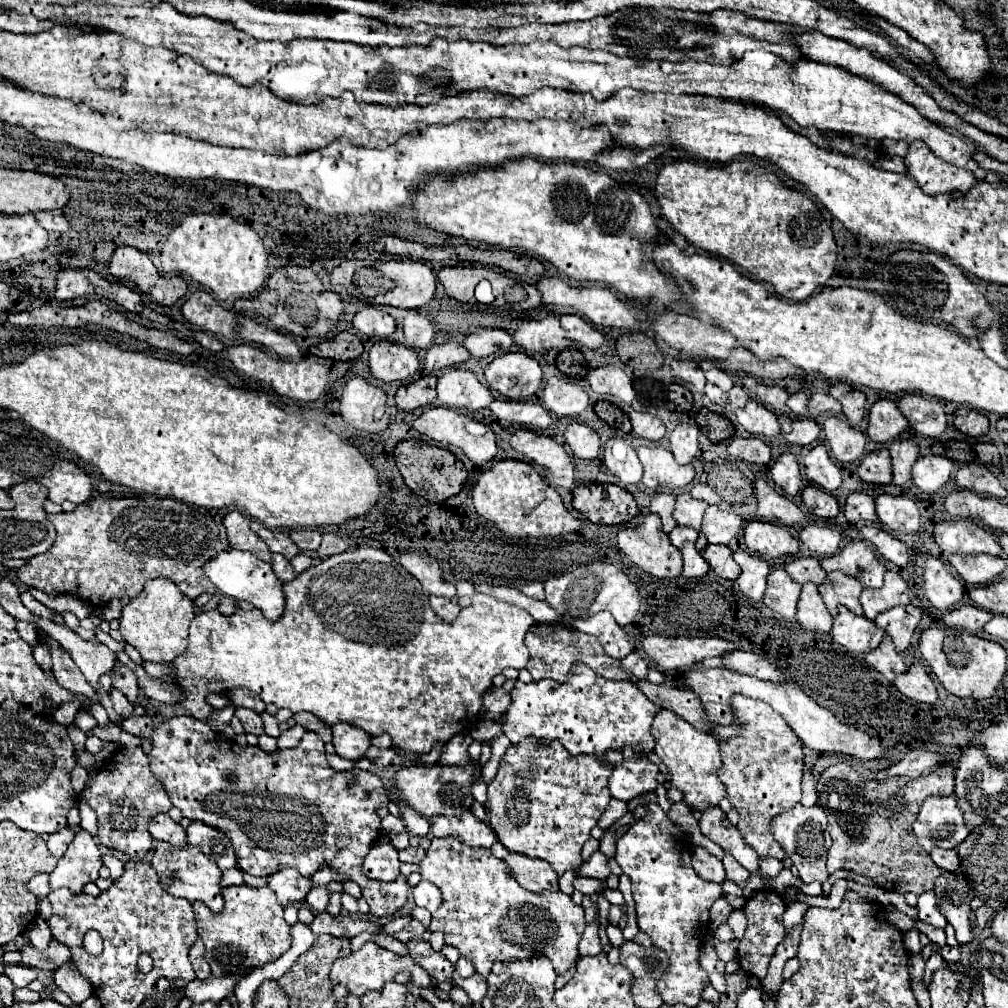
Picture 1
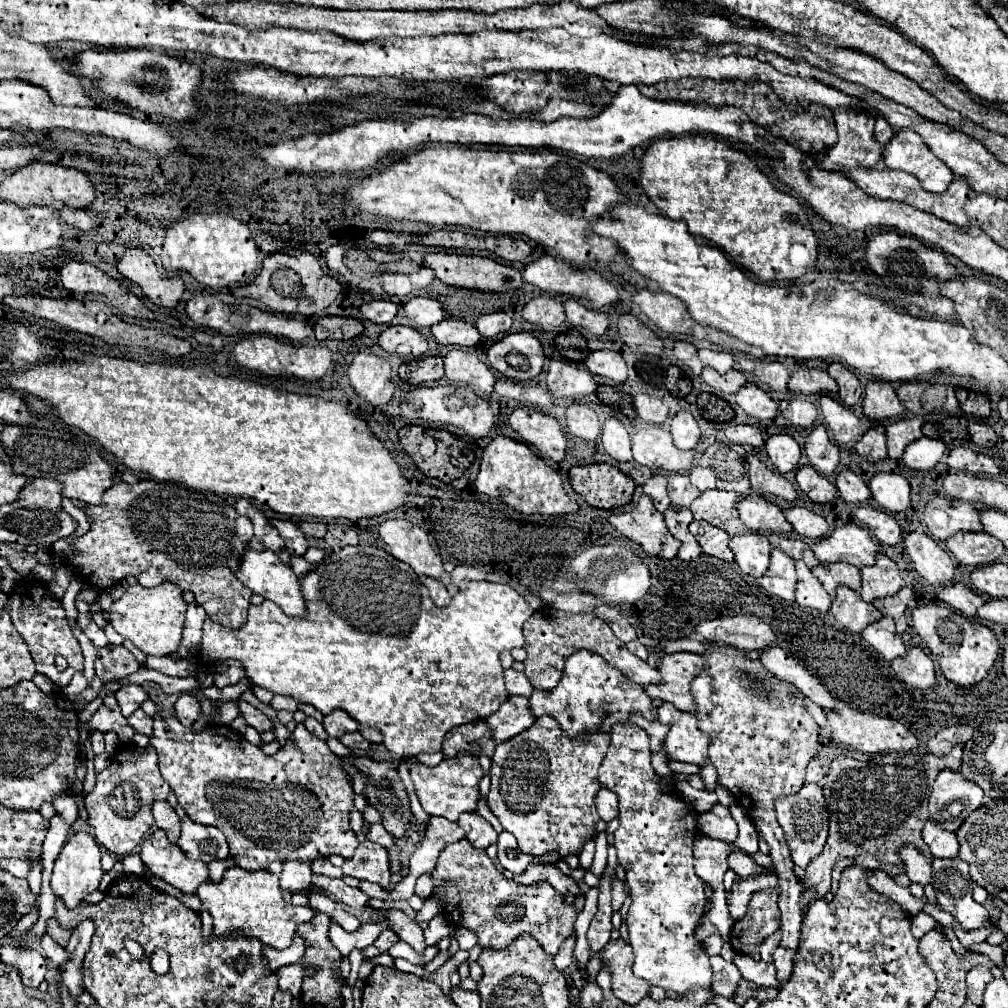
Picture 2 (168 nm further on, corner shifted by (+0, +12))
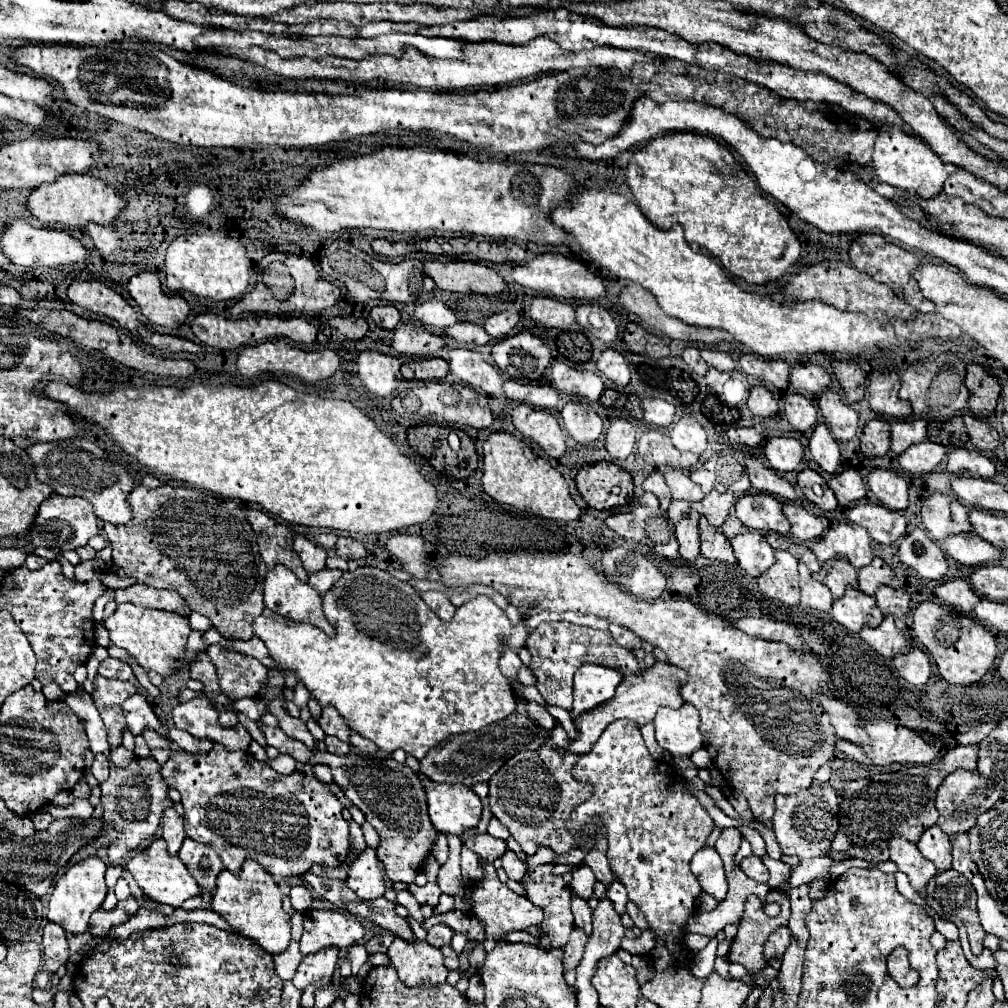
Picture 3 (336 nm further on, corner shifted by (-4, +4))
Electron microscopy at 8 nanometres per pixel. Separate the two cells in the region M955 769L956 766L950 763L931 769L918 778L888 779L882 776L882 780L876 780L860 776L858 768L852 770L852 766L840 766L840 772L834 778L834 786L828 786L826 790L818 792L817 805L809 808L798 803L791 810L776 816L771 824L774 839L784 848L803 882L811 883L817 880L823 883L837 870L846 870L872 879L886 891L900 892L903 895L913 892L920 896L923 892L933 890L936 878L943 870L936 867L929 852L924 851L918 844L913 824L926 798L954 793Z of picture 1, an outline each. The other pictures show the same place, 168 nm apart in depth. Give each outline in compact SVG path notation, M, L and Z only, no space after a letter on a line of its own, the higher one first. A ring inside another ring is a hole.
M950 763L941 765L918 778L905 779L892 777L888 779L882 776L882 780L876 778L864 778L860 776L858 768L852 770L852 766L840 766L840 772L836 774L834 786L828 786L826 790L818 792L817 805L821 806L827 815L827 829L831 836L832 844L827 857L828 875L837 870L855 872L873 880L884 890L908 894L913 892L917 896L933 890L936 878L943 870L936 867L929 852L924 851L918 844L913 831L913 824L920 811L921 804L929 796L948 796L954 793L954 774L956 766Z
M798 803L791 810L776 816L771 829L774 839L784 848L803 882L811 883L817 880L823 883L829 878L827 857L832 840L827 829L827 815L821 806L815 805L809 808Z

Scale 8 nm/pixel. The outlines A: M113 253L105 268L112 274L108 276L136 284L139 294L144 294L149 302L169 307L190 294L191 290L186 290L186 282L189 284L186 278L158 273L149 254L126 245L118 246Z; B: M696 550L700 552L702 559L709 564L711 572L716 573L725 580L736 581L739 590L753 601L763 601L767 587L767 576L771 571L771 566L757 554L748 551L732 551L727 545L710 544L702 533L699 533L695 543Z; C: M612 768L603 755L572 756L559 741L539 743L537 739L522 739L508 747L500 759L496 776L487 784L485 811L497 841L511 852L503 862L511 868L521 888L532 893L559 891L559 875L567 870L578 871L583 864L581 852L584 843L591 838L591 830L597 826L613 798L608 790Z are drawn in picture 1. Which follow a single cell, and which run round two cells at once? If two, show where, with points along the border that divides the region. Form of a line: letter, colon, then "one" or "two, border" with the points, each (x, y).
A: one
B: two, border (733, 551), (732, 557), (740, 569), (740, 573), (735, 580)
C: two, border (511, 853), (522, 853), (532, 858), (543, 859), (550, 864), (551, 868), (558, 875)

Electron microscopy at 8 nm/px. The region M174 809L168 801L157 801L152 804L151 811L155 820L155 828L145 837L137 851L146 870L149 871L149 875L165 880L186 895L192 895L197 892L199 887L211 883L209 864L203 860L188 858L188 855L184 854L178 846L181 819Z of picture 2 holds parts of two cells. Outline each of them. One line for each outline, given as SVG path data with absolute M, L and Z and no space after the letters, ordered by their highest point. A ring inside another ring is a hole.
M168 801L154 802L151 808L155 828L164 830L171 844L178 843L181 833L181 819L174 809Z
M154 828L137 851L149 875L165 880L186 895L195 894L199 887L211 883L209 864L188 858L177 843L168 841L164 830Z

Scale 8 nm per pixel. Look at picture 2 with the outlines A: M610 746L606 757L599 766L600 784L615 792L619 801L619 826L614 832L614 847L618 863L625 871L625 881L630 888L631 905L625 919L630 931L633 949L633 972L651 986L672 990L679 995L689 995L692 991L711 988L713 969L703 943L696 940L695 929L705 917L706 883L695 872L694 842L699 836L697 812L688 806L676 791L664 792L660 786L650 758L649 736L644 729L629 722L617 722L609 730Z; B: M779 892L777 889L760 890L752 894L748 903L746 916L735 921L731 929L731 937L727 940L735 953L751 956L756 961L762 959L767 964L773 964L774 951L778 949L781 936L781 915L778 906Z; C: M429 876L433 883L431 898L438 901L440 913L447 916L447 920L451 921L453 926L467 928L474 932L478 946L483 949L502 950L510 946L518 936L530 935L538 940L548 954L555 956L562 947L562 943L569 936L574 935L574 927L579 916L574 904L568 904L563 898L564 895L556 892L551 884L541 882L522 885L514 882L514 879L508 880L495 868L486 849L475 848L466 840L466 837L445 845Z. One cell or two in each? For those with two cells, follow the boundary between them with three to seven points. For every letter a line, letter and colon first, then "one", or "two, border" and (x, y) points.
A: one
B: two, border (779, 929), (771, 933), (760, 944), (758, 949), (761, 958)
C: one

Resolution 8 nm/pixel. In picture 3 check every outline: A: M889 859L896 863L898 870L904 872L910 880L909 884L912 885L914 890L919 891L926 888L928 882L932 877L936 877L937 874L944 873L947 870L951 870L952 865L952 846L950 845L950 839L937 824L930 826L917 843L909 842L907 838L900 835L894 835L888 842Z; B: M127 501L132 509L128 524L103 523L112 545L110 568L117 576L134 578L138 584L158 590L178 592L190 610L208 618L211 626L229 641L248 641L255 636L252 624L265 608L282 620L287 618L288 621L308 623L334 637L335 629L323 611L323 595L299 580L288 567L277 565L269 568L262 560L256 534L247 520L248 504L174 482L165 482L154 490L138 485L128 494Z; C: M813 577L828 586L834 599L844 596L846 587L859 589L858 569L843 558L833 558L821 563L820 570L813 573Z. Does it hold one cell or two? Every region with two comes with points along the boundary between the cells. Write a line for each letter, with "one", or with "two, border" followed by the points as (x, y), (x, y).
A: two, border (916, 843), (915, 846), (919, 852), (932, 864), (937, 873)
B: two, border (270, 568), (265, 574), (263, 581), (262, 601), (265, 607)
C: one

